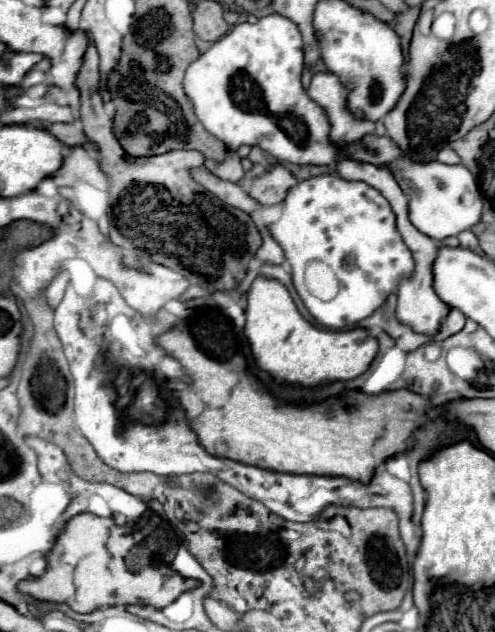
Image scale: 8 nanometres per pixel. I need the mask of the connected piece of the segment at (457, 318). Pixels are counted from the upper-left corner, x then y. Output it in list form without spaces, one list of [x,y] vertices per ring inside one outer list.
[[[454,309],[454,311],[446,317],[446,321],[444,321],[444,327],[446,327],[446,329],[450,329],[450,331],[452,331],[452,335],[454,335],[454,333],[458,333],[458,331],[462,331],[462,329],[464,329],[464,325],[466,325],[466,315],[464,315],[464,313],[460,313],[458,309]]]

